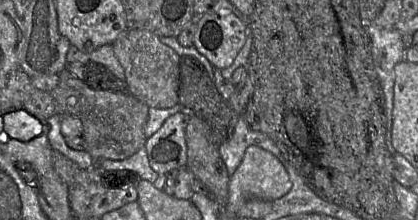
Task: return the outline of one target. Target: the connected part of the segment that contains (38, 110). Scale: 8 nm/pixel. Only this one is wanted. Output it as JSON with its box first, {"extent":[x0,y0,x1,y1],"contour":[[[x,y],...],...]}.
{"extent":[22,68,150,161],"contour":[[[66,68],[59,73],[59,83],[55,89],[48,92],[34,90],[22,108],[43,123],[54,115],[70,115],[79,119],[83,126],[84,150],[96,161],[127,159],[144,147],[147,139],[144,130],[150,107],[132,95],[92,89]]]}

